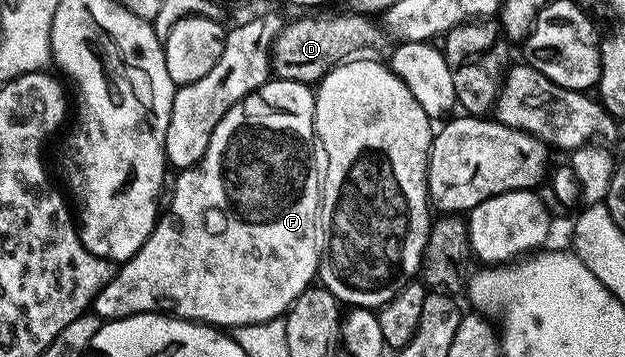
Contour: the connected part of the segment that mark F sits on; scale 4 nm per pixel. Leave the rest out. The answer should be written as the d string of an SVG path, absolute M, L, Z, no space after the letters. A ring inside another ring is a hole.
M271 79L265 81L256 93L250 93L227 111L224 119L216 123L216 131L212 131L212 139L208 143L208 151L204 151L197 166L178 173L174 197L168 201L168 207L174 212L170 229L165 229L165 224L162 223L155 225L154 232L148 235L140 251L136 251L134 257L121 262L117 266L114 278L96 295L92 309L103 322L119 321L121 317L135 317L138 313L161 311L166 315L185 317L191 321L200 321L215 327L255 325L270 321L274 317L282 317L293 305L295 299L315 284L318 266L322 264L324 256L324 214L322 212L324 158L314 130L314 94L315 90L307 82Z

